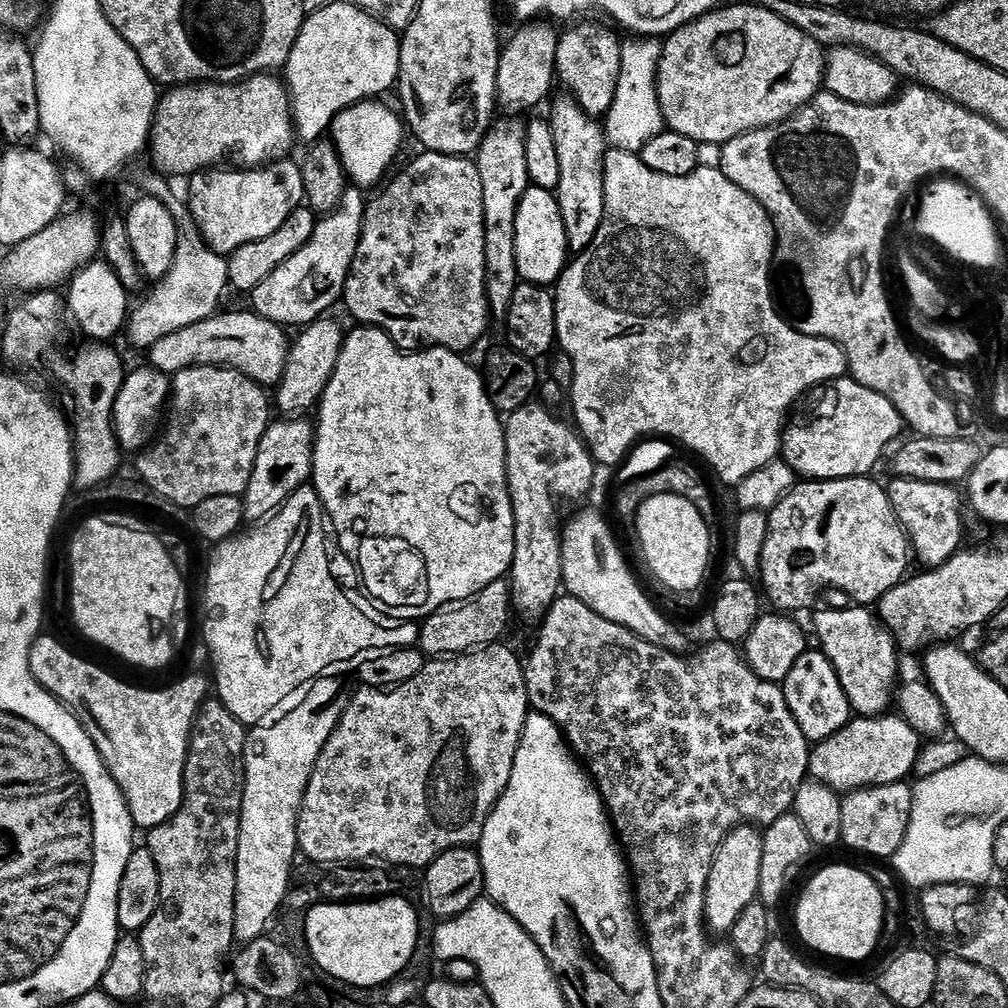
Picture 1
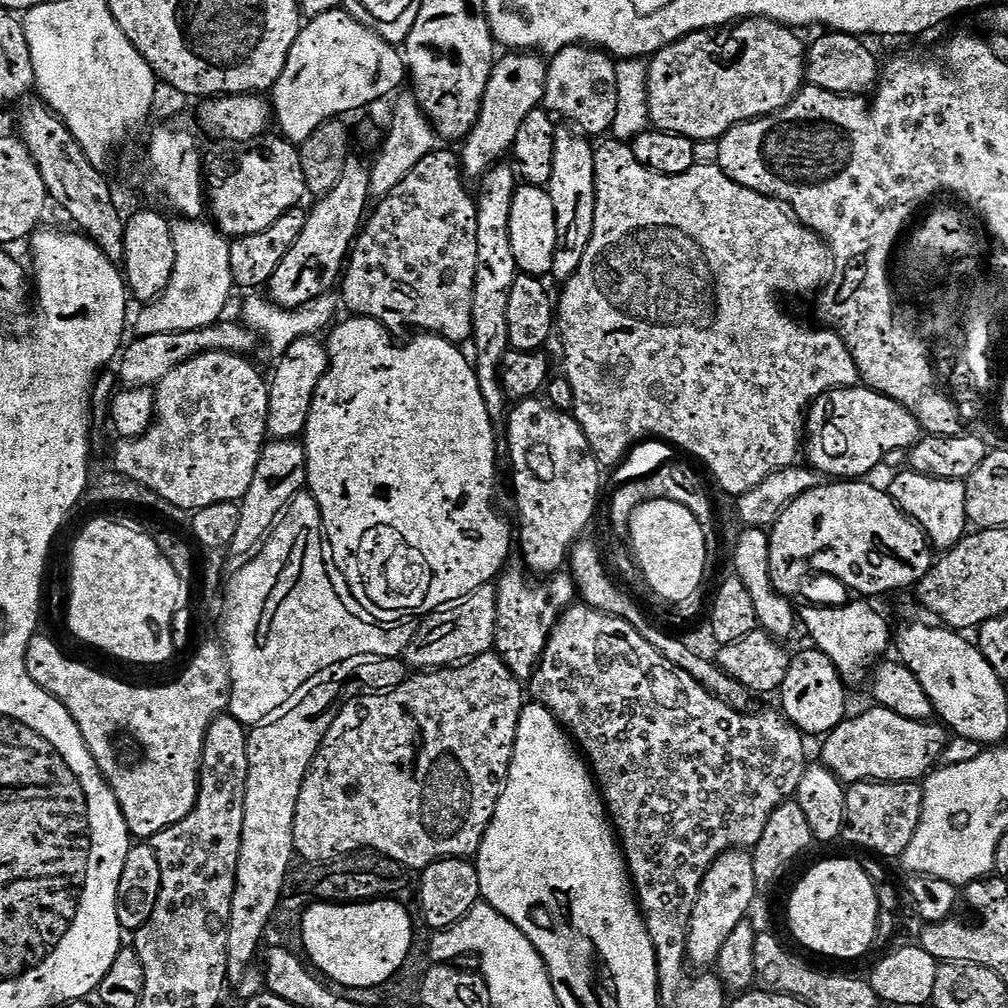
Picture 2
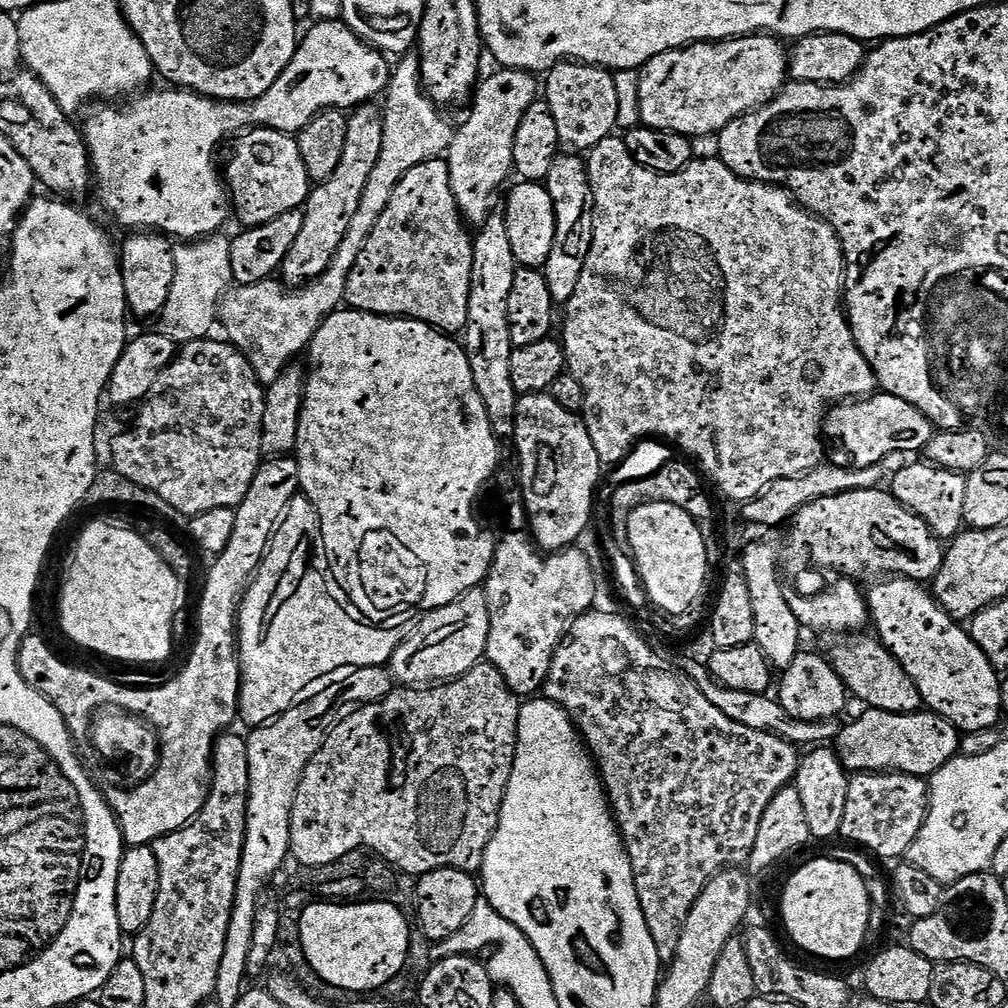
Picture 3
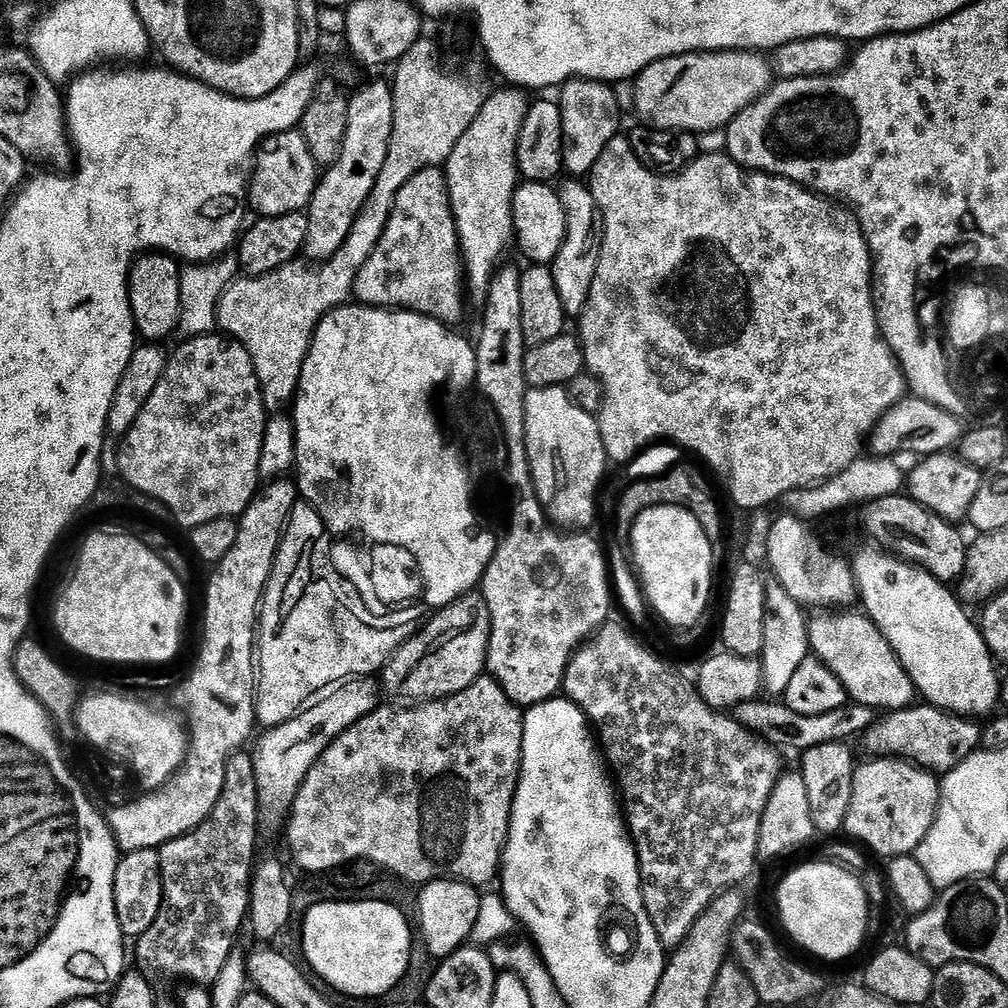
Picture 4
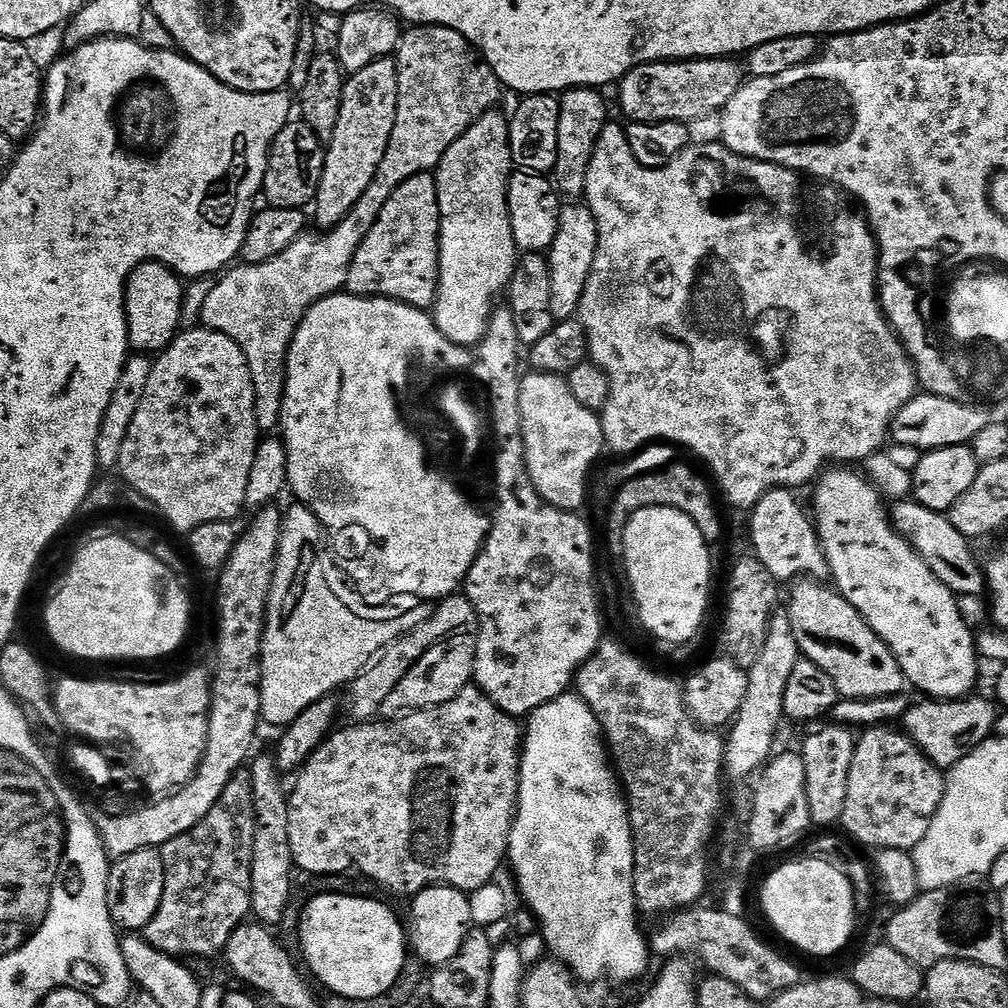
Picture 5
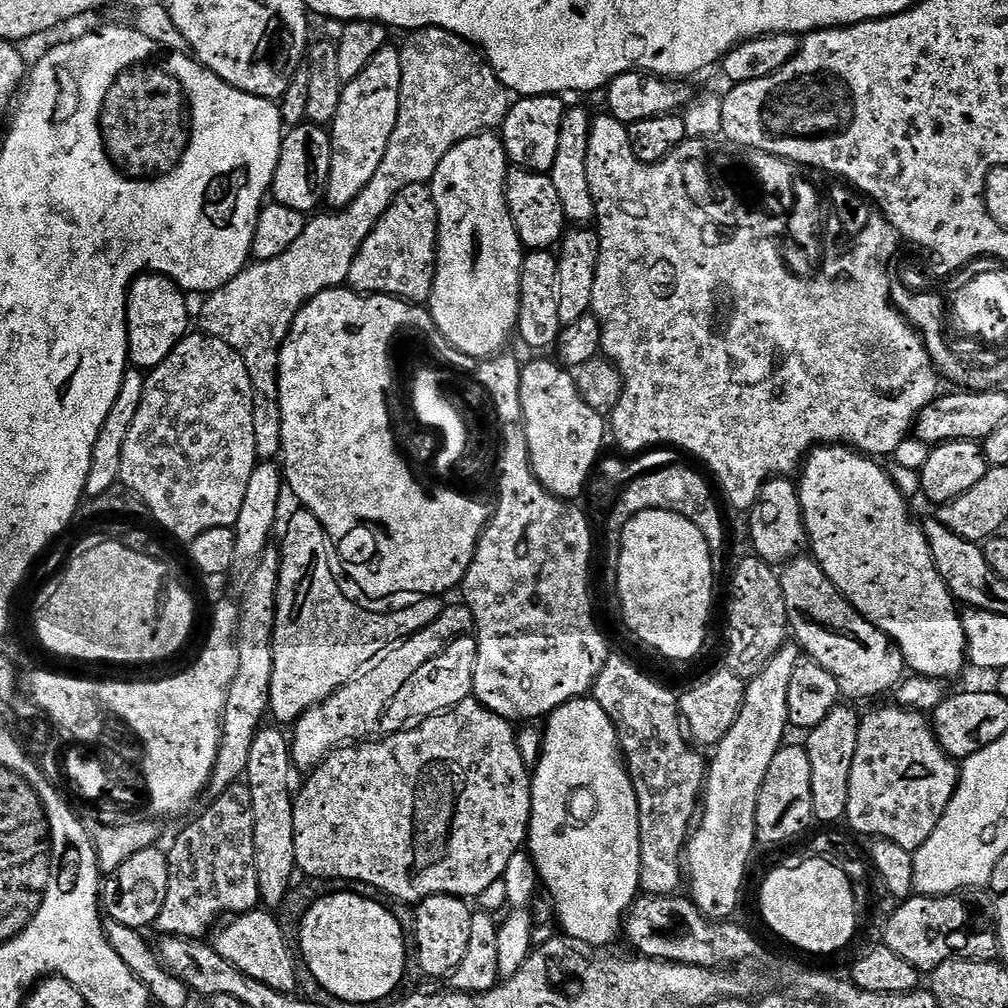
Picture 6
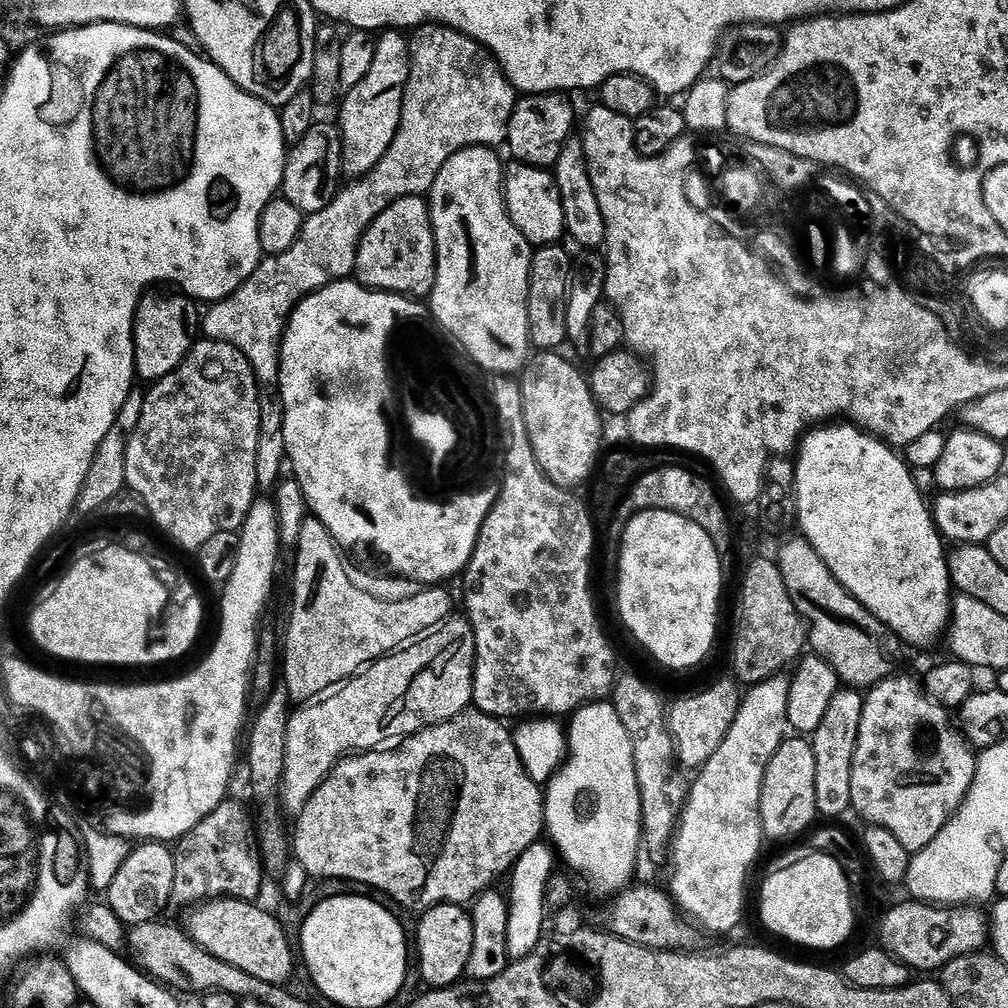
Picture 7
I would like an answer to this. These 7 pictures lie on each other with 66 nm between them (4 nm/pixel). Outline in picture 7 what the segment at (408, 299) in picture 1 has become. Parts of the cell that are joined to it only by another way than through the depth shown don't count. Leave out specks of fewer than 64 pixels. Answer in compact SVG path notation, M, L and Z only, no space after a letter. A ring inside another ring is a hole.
M424 196L398 198L389 208L382 210L378 218L374 218L374 222L360 239L354 276L364 287L377 292L395 292L398 296L409 298L431 297L432 288L436 284L436 239L432 229L432 209Z

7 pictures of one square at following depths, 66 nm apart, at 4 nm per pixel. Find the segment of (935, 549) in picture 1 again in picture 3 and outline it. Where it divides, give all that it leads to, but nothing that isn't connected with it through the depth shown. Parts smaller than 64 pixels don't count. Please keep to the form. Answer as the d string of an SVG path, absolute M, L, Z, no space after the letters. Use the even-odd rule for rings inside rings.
M910 462L904 469L890 476L891 494L902 506L911 510L918 518L924 519L933 535L939 536L944 542L951 541L959 536L965 527L964 507L968 476L945 468L937 468L935 464L919 463Z

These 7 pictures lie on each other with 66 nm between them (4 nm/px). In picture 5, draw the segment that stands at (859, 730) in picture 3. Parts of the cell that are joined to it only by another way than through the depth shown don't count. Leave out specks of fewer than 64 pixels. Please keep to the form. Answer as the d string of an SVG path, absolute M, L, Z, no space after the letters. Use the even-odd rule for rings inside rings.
M925 699L925 704L916 703L909 707L902 721L903 731L919 746L941 770L951 770L962 758L966 758L975 748L982 746L996 731L998 708L991 699L972 700Z

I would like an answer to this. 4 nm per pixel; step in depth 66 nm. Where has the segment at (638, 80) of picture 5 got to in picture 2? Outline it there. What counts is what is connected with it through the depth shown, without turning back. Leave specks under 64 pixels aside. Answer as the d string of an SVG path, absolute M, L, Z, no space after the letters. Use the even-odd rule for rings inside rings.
M757 18L755 20L742 20L731 26L725 26L715 30L703 32L691 32L688 36L676 40L673 44L666 45L662 51L647 61L648 66L648 105L650 106L650 124L655 131L673 132L682 134L691 140L715 140L719 141L721 136L726 135L729 130L748 120L757 120L759 116L769 116L771 112L782 110L792 99L799 94L801 88L806 84L806 44L800 41L793 29L776 24L772 20Z

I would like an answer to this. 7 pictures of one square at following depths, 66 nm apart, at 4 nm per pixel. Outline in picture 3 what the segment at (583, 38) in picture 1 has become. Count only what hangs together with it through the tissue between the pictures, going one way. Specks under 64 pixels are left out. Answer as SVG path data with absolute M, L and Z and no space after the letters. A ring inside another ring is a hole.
M561 62L552 67L547 73L548 85L543 85L542 92L546 95L546 102L550 106L550 114L554 114L554 123L558 126L558 138L565 149L575 150L577 153L587 153L602 138L613 135L617 131L618 122L618 86L615 75L607 68L600 68L597 64L581 64L579 62Z

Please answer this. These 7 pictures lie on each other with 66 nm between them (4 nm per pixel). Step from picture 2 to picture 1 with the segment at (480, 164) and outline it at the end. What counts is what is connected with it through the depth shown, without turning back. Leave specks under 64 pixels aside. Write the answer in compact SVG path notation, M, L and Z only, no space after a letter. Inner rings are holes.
M532 22L529 28L524 28L521 32L516 32L512 36L512 41L503 45L500 61L498 62L498 78L496 79L496 99L501 109L509 108L512 114L524 112L527 108L536 108L548 96L548 91L552 88L552 83L557 83L556 75L556 55L558 54L558 42L560 36L552 29L547 28L547 23Z

